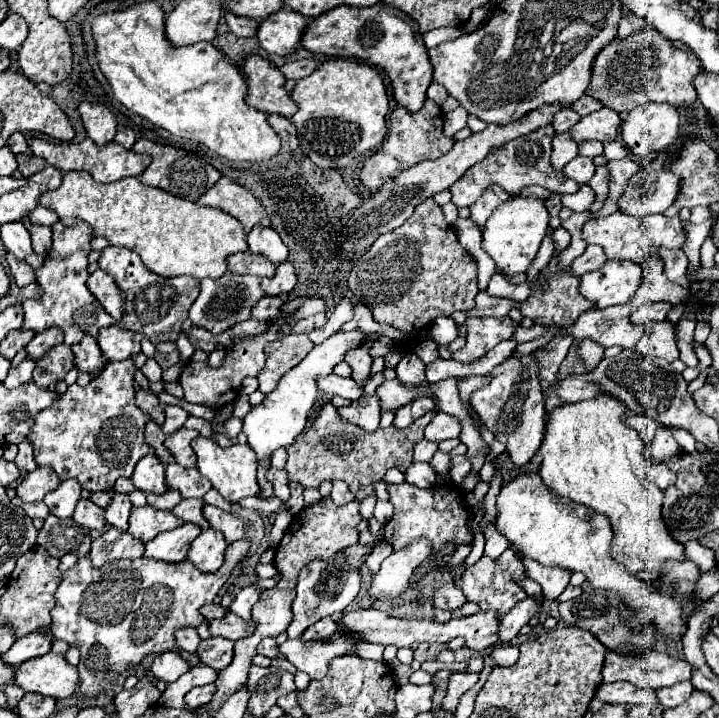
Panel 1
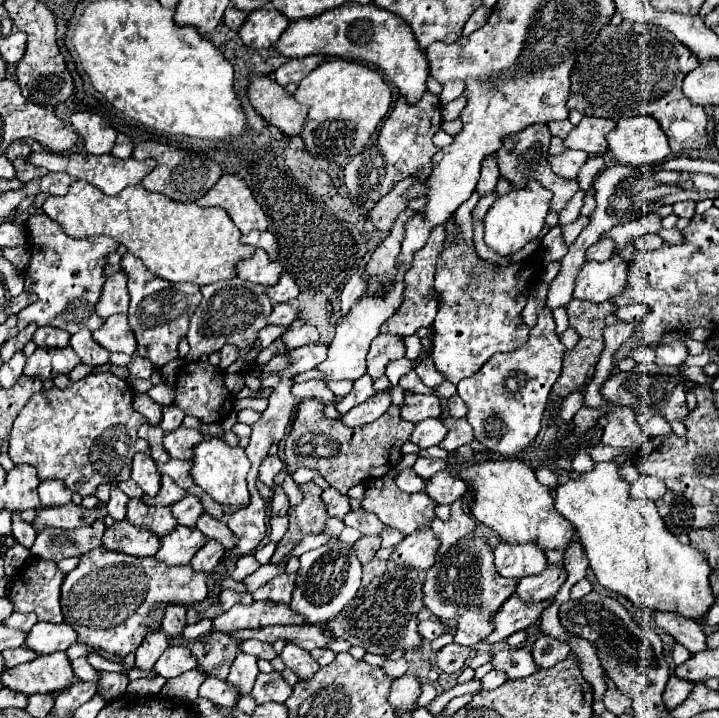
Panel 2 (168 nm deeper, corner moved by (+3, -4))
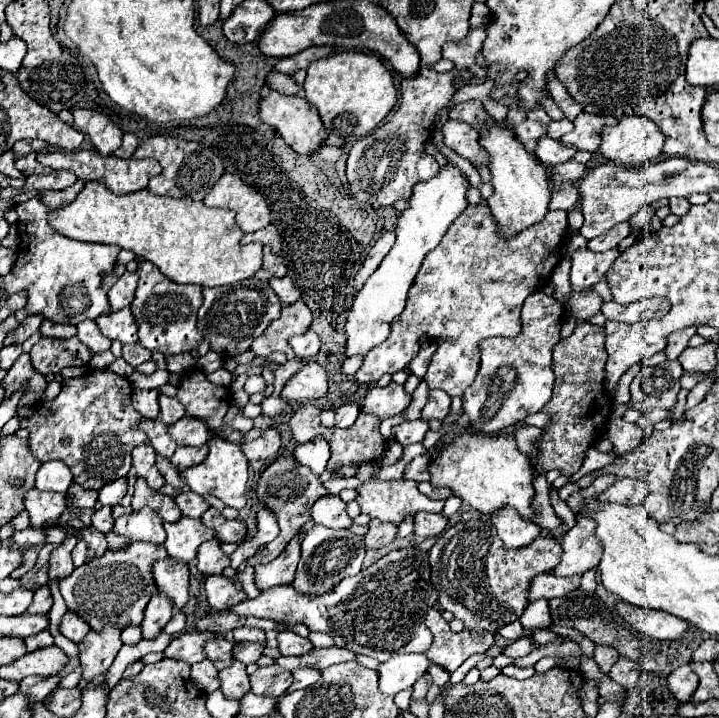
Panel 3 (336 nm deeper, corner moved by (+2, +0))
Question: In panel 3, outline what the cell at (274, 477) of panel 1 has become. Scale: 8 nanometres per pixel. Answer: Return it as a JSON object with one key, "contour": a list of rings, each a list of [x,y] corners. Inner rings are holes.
{"contour":[[[275,428],[265,430],[257,440],[243,446],[243,452],[249,460],[273,460],[281,448],[279,432]]]}

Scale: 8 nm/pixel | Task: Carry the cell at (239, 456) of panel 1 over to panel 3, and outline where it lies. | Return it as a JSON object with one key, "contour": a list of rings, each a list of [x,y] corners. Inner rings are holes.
{"contour":[[[213,436],[209,440],[207,458],[199,466],[193,466],[193,468],[181,472],[181,476],[183,476],[185,484],[193,492],[197,492],[197,494],[213,494],[223,504],[241,510],[247,504],[247,496],[245,496],[245,492],[247,492],[247,476],[249,476],[247,474],[247,464],[249,464],[249,460],[245,458],[241,446],[237,446],[237,444],[229,442],[229,440],[223,440],[219,436]]]}

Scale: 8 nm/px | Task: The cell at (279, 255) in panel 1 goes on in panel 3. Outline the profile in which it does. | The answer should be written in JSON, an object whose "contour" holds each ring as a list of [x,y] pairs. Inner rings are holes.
{"contour":[[[269,224],[267,228],[261,228],[253,234],[245,234],[243,236],[243,242],[261,242],[261,244],[269,244],[273,252],[279,252],[281,250],[281,240],[279,240],[279,232],[273,224]]]}

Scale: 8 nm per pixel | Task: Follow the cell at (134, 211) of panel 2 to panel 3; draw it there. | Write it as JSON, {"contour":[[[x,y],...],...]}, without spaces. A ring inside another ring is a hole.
{"contour":[[[85,182],[77,198],[49,214],[49,226],[71,240],[117,244],[129,248],[139,260],[153,262],[169,280],[199,286],[225,286],[237,280],[251,278],[261,268],[261,244],[241,244],[243,230],[235,224],[235,212],[223,208],[209,208],[203,202],[193,202],[189,198],[169,198],[157,196],[153,192],[139,190],[131,194],[113,194],[99,182]]]}

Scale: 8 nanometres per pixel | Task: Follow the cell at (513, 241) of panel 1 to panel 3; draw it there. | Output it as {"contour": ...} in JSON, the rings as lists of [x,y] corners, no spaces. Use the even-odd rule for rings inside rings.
{"contour":[[[493,126],[481,136],[481,146],[491,154],[489,170],[491,170],[491,184],[493,194],[487,200],[491,216],[495,218],[497,232],[501,238],[513,238],[525,228],[541,222],[549,210],[551,190],[547,184],[547,172],[541,162],[533,154],[529,154],[521,142],[515,140],[513,130],[505,126]]]}

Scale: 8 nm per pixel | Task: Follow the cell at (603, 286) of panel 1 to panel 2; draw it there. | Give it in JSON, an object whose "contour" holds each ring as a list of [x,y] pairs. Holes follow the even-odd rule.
{"contour":[[[614,254],[606,262],[586,262],[574,284],[574,298],[588,302],[604,302],[618,296],[626,286],[628,262]]]}

